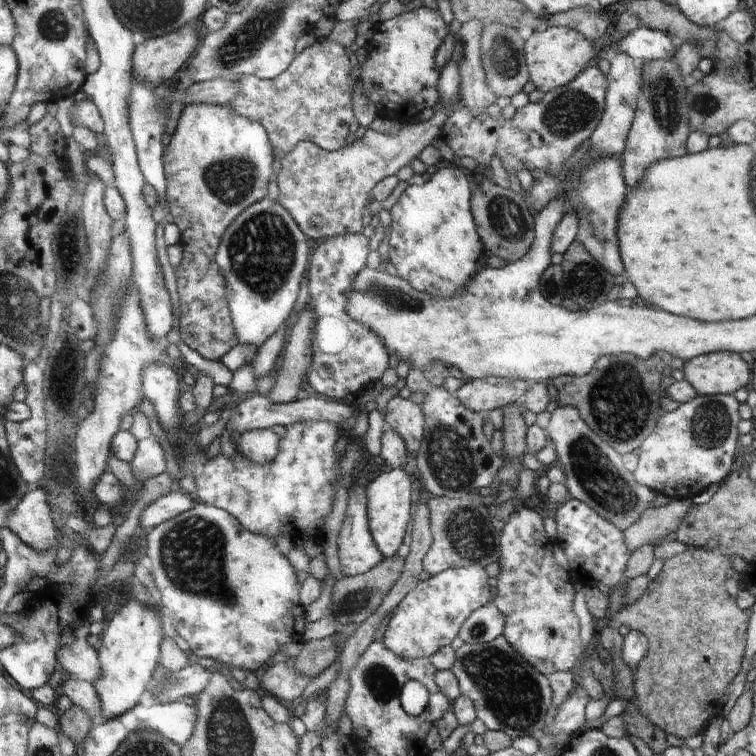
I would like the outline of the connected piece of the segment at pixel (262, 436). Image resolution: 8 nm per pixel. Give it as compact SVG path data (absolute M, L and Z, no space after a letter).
M254 428L240 434L237 449L248 460L264 466L278 454L279 436L272 429Z

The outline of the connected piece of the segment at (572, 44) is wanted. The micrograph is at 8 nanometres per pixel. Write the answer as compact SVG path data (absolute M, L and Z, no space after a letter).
M551 26L542 31L534 31L528 38L528 66L531 79L536 89L548 92L567 85L583 72L584 66L594 58L594 50L590 39L584 38L578 30L568 27Z

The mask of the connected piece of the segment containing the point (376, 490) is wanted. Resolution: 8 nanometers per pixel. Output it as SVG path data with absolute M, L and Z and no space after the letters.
M403 467L381 470L365 489L367 490L367 515L370 519L370 529L374 535L376 546L385 557L392 558L406 536L408 524L410 524L410 510L414 510L414 503L410 502L412 480L404 472Z

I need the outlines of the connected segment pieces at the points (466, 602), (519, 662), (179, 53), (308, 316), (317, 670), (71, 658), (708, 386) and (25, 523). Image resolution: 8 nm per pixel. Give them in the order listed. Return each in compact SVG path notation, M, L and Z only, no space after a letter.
M478 566L446 569L428 580L419 581L396 608L388 622L382 642L400 658L428 658L459 636L464 621L474 610L482 608L494 596L493 584Z
M500 636L486 644L462 644L455 649L455 662L451 667L458 681L462 696L474 704L476 716L486 726L488 731L502 731L510 738L535 736L542 732L546 724L546 712L552 702L552 689L546 675L540 674L535 667L530 666L523 655Z
M188 24L184 30L176 30L162 38L146 39L136 46L136 80L148 83L152 88L167 84L166 80L172 78L186 64L186 60L193 56L192 52L198 46L196 29L194 24Z
M307 297L303 298L302 306L298 308L298 316L300 318L292 328L290 342L284 344L280 374L276 377L270 394L266 394L274 402L294 401L300 392L302 380L307 376L312 364L312 339L316 318Z
M336 631L330 638L304 641L304 648L297 658L293 658L294 666L304 674L320 674L324 669L336 662L347 638Z
M77 638L70 646L59 650L59 662L74 678L94 682L102 674L99 650L86 639Z
M712 352L684 363L685 379L698 395L733 395L752 378L748 364L734 352Z
M36 486L26 494L18 510L10 518L10 528L24 539L24 542L36 547L40 552L52 550L58 546L54 512L48 502L46 490Z

